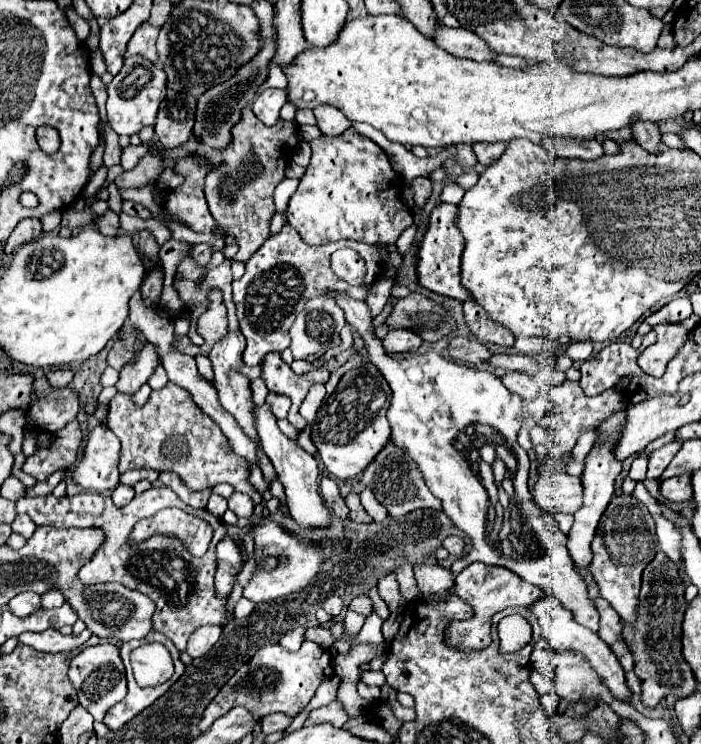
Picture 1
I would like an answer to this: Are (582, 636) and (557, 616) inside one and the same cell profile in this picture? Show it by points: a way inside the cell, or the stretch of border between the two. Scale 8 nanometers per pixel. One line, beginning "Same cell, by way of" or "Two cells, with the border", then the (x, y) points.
Same cell, by way of (568, 627)

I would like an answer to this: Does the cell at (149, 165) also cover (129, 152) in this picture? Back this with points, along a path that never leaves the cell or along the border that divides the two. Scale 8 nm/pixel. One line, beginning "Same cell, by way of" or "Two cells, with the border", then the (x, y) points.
Two cells, with the border (124, 170), (129, 170), (133, 167), (136, 167), (137, 163), (139, 163), (139, 161), (146, 154), (148, 154)

